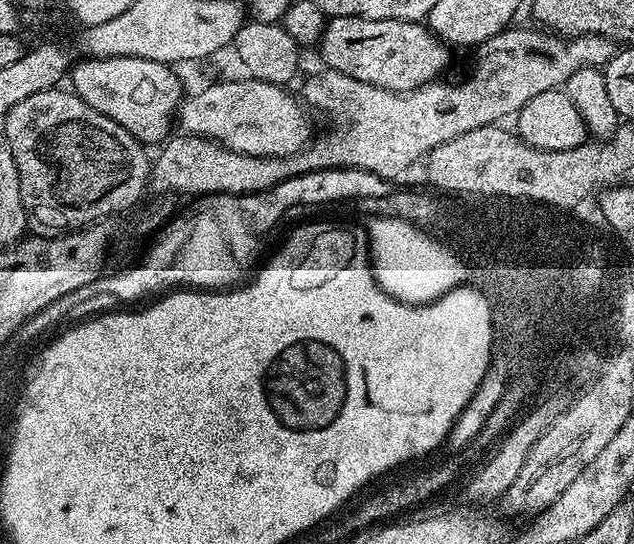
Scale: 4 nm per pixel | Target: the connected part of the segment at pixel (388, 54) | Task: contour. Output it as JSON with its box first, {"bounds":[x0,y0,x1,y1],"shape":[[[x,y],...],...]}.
{"bounds":[319,16,451,92],"shape":[[[334,16],[326,23],[319,51],[321,51],[322,65],[325,68],[334,68],[339,74],[347,74],[359,82],[367,82],[371,86],[379,86],[383,90],[414,92],[419,86],[430,84],[444,73],[441,71],[449,64],[451,48],[421,22]]]}

